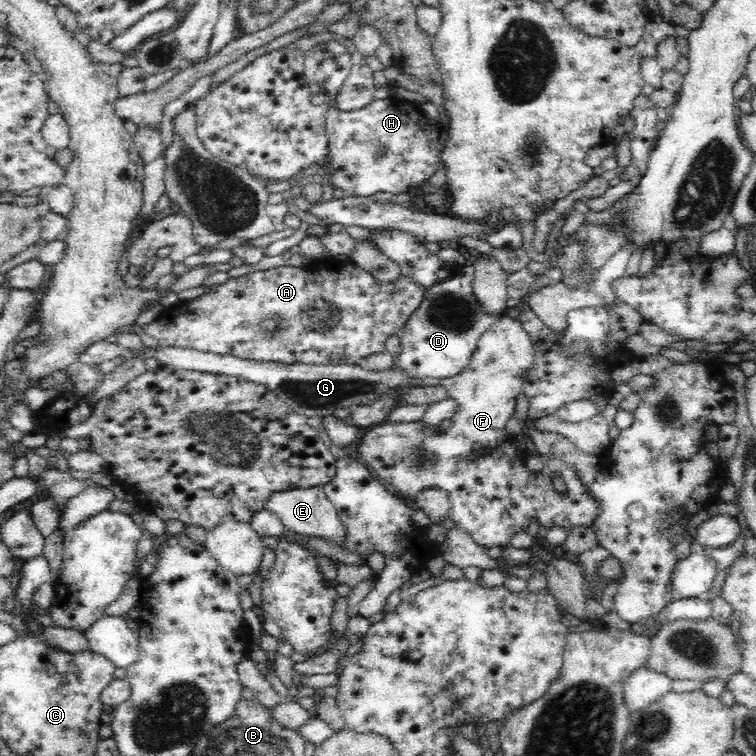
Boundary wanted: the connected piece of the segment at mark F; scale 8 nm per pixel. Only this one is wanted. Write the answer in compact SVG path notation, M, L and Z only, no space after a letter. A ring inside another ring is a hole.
M506 315L494 320L494 324L482 333L474 354L468 366L456 376L442 379L440 384L446 388L446 396L456 400L458 411L454 412L451 423L445 429L438 431L422 421L388 422L370 427L357 444L358 460L381 483L389 487L402 499L412 502L421 490L426 488L441 488L448 493L452 511L451 518L458 527L469 532L476 544L489 549L492 546L506 546L514 534L527 530L528 525L537 518L539 526L549 529L552 526L574 528L588 526L598 516L598 501L590 493L588 485L582 483L576 469L566 461L554 455L547 456L540 472L534 473L526 466L525 448L520 437L510 435L506 431L508 422L518 410L517 396L522 392L528 370L533 365L536 349L530 333L518 320ZM559 472L566 490L557 492L552 485L550 476Z

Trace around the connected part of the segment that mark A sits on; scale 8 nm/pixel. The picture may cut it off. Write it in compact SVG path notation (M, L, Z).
M353 262L346 264L346 266L340 266L340 268L309 268L308 266L294 268L294 266L280 266L279 268L272 268L272 270L260 270L260 272L250 272L250 274L238 276L238 278L230 278L225 284L214 286L210 291L195 299L179 301L169 308L163 307L156 320L152 320L150 324L138 325L138 328L148 334L148 336L156 338L158 346L194 349L222 356L232 355L246 360L259 360L271 363L357 364L365 356L384 351L386 340L390 336L398 335L398 332L406 324L410 315L419 307L423 298L422 287L418 287L418 283L414 280L409 280L406 276L401 275L392 284L385 284L372 276L370 272L354 266Z

